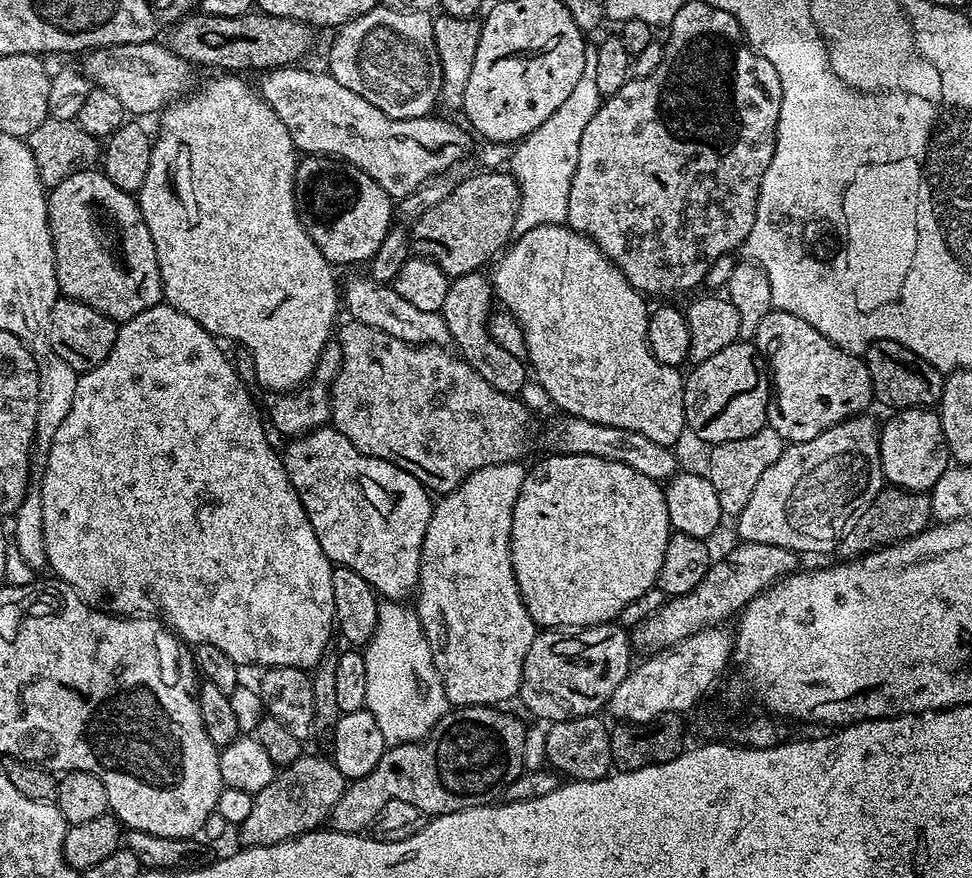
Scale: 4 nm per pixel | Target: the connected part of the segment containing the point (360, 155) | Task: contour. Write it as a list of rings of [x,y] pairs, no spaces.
[[[304,67],[273,68],[263,73],[264,81],[258,84],[260,96],[274,110],[274,114],[282,118],[282,126],[290,130],[290,138],[301,153],[335,158],[356,172],[370,174],[370,178],[374,178],[374,182],[378,182],[378,186],[382,186],[382,190],[386,190],[386,194],[393,198],[406,197],[424,180],[457,167],[460,159],[467,154],[469,133],[464,133],[458,125],[439,120],[436,114],[413,120],[395,120],[378,110],[378,106],[366,102],[366,98],[354,94],[354,90],[346,90],[346,86],[342,86],[342,82],[338,82],[327,71],[311,72]]]

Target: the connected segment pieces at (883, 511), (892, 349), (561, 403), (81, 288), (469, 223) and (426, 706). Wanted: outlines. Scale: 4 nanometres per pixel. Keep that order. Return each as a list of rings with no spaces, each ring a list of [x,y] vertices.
[[[885,487],[872,499],[871,504],[856,517],[850,530],[845,531],[838,541],[841,557],[855,558],[865,552],[874,552],[887,544],[897,544],[899,540],[908,540],[929,527],[932,515],[931,495],[923,492],[905,492],[903,488]]]
[[[873,340],[862,356],[864,365],[870,370],[872,395],[877,401],[889,404],[892,410],[906,408],[935,409],[943,394],[945,373],[938,371],[930,362],[921,360],[906,346],[893,340]]]
[[[543,224],[529,232],[519,233],[511,241],[507,251],[491,265],[491,268],[490,279],[495,299],[499,303],[501,300],[504,303],[501,305],[511,312],[512,317],[520,324],[520,329],[524,335],[526,360],[530,365],[531,375],[546,390],[546,394],[550,394],[553,405],[557,409],[560,407],[561,413],[586,418],[590,422],[598,422],[606,426],[618,426],[622,430],[638,430],[638,434],[646,434],[646,438],[650,438],[653,442],[669,446],[675,445],[674,442],[680,435],[685,435],[684,376],[681,369],[666,366],[654,358],[654,354],[648,348],[648,314],[650,308],[649,305],[644,305],[646,303],[645,297],[630,286],[630,282],[616,269],[615,264],[612,264],[601,254],[600,247],[595,242],[589,240],[583,232],[575,232],[574,229],[564,224]]]
[[[85,170],[78,174],[70,174],[70,178],[66,178],[66,182],[58,182],[58,186],[54,186],[47,193],[47,198],[48,225],[50,226],[52,245],[54,246],[54,254],[56,255],[56,286],[61,297],[82,302],[86,306],[90,306],[94,310],[106,314],[111,320],[117,322],[134,318],[138,314],[150,310],[154,305],[161,303],[164,287],[162,286],[162,278],[158,270],[158,258],[154,250],[154,238],[150,238],[150,230],[142,218],[140,205],[133,193],[118,190],[118,186],[114,186],[114,182],[110,182],[110,178],[104,175],[103,171]]]
[[[480,170],[477,173],[477,176],[465,175],[460,184],[454,186],[454,190],[446,194],[442,202],[438,202],[438,206],[430,206],[430,210],[426,210],[426,214],[422,214],[422,218],[418,218],[410,228],[411,251],[417,256],[434,262],[449,278],[481,271],[485,267],[484,263],[487,265],[493,257],[505,251],[506,245],[513,239],[516,232],[520,188],[511,171]]]
[[[400,602],[381,603],[378,610],[378,626],[363,649],[366,662],[366,702],[364,708],[378,722],[378,730],[382,730],[384,744],[412,744],[422,740],[428,731],[450,711],[450,705],[444,687],[440,681],[438,670],[434,666],[434,658],[430,650],[430,642],[426,642],[426,634],[422,630],[420,620],[411,607]]]

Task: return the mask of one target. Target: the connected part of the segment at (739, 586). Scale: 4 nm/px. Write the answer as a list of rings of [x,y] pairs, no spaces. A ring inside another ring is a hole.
[[[737,543],[737,548],[720,561],[709,563],[708,572],[698,582],[695,592],[665,599],[664,604],[654,614],[631,629],[630,639],[637,649],[645,648],[645,653],[655,654],[682,642],[687,636],[698,634],[703,628],[720,626],[727,616],[735,617],[743,612],[754,597],[771,588],[781,576],[789,576],[797,571],[797,553],[782,546],[769,544]]]

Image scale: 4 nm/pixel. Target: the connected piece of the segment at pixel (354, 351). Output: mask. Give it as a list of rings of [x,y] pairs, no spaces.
[[[349,319],[347,323],[341,323],[338,328],[338,339],[342,349],[342,357],[344,356],[344,364],[342,360],[342,367],[337,371],[336,378],[330,385],[332,398],[330,424],[346,438],[350,438],[350,442],[358,451],[406,470],[406,474],[418,478],[418,482],[423,484],[432,494],[452,492],[466,477],[474,474],[474,470],[482,470],[482,466],[515,464],[525,459],[523,456],[524,451],[528,448],[528,419],[530,419],[530,413],[528,407],[516,396],[507,396],[504,392],[494,390],[494,386],[490,386],[490,382],[486,382],[486,378],[479,376],[465,360],[460,359],[459,355],[452,353],[451,356],[447,352],[449,350],[447,347],[435,344],[408,344],[402,338],[394,338],[394,334],[374,330],[374,326],[366,326],[357,320]]]

